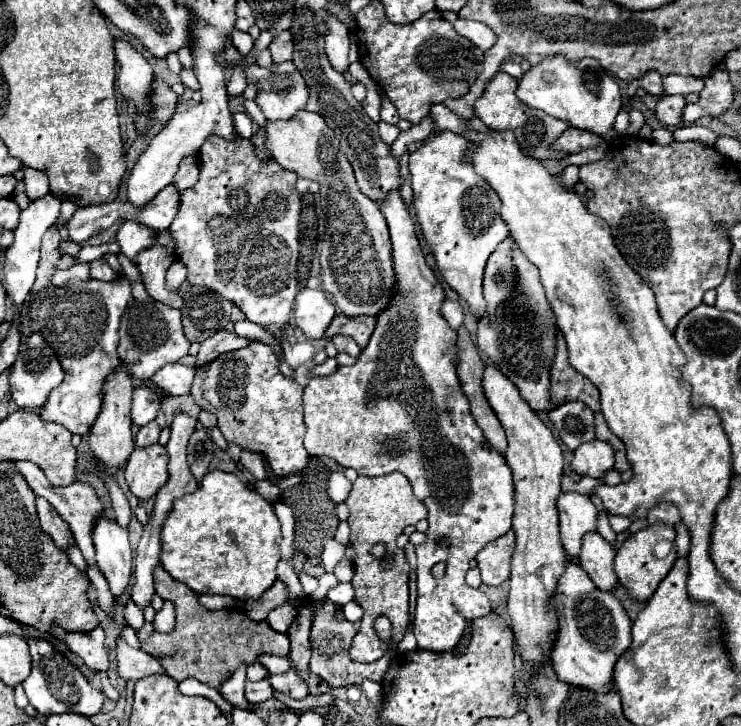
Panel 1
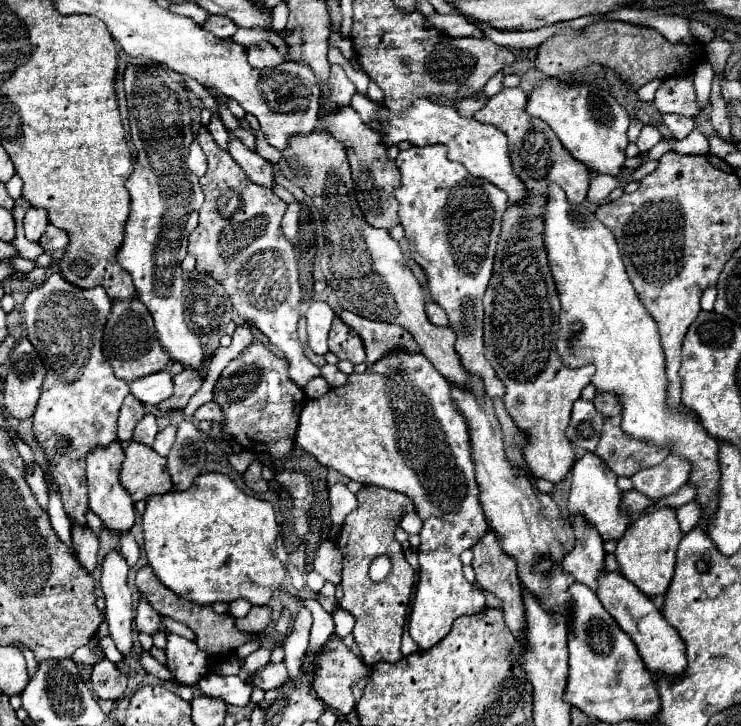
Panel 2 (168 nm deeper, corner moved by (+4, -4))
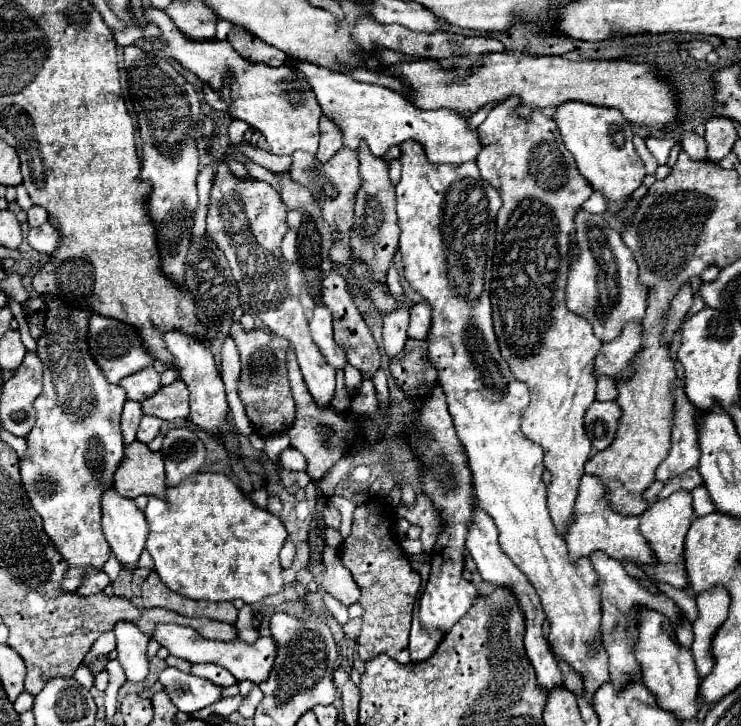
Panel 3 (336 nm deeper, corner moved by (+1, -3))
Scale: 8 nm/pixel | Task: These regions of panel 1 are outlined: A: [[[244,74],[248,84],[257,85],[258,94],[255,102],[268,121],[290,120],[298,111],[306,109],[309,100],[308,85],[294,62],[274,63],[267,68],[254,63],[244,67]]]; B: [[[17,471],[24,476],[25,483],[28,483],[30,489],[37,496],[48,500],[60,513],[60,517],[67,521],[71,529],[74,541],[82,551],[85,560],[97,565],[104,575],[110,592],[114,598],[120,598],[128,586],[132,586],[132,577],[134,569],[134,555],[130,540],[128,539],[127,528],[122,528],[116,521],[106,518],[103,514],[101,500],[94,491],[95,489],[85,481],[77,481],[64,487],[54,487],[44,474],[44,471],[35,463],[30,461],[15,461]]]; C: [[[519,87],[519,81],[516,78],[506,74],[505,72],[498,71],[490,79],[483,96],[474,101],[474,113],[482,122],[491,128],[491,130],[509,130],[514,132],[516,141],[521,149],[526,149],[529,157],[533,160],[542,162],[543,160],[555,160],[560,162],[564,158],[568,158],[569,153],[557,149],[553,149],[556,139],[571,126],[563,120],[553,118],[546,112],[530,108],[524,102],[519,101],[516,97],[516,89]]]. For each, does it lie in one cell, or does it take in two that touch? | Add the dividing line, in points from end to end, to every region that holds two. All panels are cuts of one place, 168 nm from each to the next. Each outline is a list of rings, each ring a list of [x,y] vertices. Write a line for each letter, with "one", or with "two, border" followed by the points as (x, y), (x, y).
A: one
B: two, border (102, 513), (92, 525), (93, 562)
C: one

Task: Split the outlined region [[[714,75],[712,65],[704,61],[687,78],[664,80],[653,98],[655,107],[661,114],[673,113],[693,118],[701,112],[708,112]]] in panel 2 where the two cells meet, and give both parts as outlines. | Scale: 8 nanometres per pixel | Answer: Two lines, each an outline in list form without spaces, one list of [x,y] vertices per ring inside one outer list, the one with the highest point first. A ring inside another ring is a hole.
[[[708,61],[702,62],[693,72],[693,86],[696,94],[696,101],[700,107],[700,112],[708,112],[710,104],[711,84],[715,72]]]
[[[693,75],[681,79],[667,79],[656,90],[653,102],[661,114],[673,113],[695,117],[700,112],[693,86]]]

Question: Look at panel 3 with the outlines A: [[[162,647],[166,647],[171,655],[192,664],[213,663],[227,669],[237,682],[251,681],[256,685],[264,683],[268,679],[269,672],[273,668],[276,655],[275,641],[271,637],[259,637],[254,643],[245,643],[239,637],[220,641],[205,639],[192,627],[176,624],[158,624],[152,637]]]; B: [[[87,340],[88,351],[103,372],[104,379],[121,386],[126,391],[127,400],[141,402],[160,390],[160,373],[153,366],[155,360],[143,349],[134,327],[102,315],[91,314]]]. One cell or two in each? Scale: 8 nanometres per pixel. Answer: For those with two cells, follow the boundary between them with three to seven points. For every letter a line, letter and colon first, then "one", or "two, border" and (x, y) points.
A: one
B: two, border (152, 365), (147, 365), (142, 369), (127, 374), (118, 384)

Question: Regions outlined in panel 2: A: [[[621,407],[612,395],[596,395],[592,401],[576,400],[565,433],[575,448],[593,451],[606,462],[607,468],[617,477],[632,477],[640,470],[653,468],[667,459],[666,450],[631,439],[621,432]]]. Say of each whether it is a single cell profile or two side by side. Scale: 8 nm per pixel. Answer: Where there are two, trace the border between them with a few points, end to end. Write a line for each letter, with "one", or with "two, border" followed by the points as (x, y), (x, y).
A: two, border (590, 401), (602, 416), (599, 440), (593, 451)

